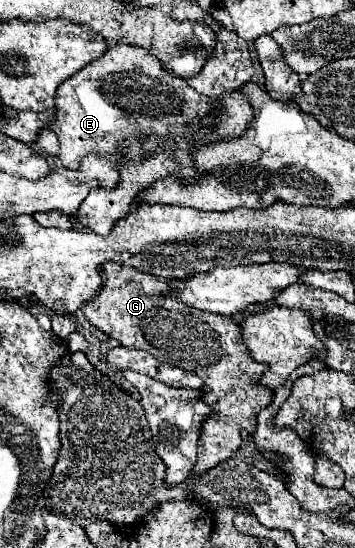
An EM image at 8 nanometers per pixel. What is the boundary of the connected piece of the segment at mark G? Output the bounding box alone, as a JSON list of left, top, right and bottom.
[81,263,273,475]

